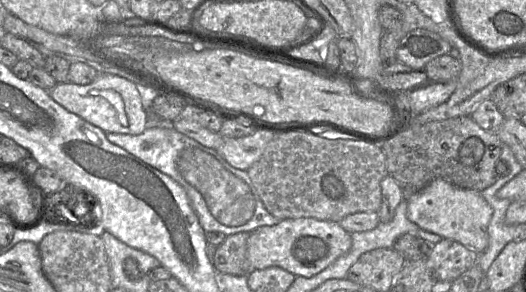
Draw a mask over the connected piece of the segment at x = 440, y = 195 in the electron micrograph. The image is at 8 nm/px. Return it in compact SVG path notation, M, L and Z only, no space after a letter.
M436 178L405 202L407 218L419 228L459 242L478 254L486 250L493 209L479 191L457 187L442 178Z

